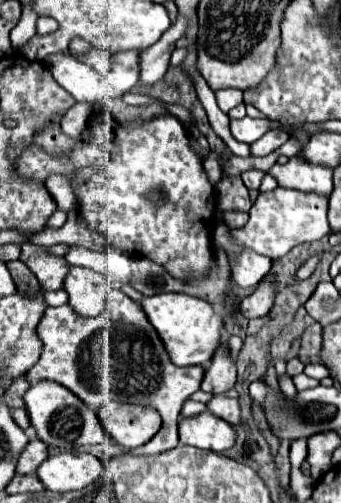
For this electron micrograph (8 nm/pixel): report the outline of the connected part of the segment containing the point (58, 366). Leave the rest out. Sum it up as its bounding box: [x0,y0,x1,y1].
[28,290,204,454]

